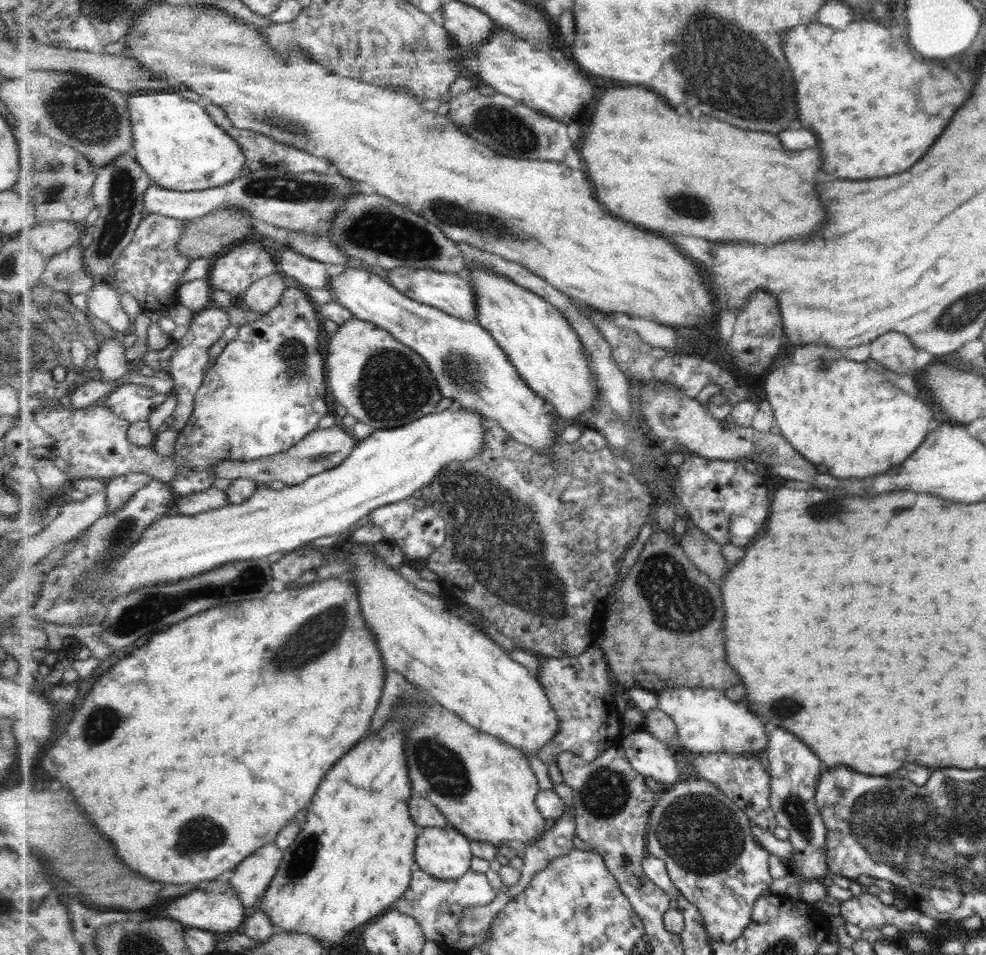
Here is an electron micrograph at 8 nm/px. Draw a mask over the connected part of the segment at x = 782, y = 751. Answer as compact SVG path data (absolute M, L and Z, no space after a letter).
M777 728L775 732L772 731L765 760L771 775L770 803L779 826L788 830L789 840L793 843L795 872L800 878L817 883L829 872L824 849L826 825L822 821L818 807L814 804L816 782L826 768L815 758L815 754L805 742L801 742L797 736L781 728Z

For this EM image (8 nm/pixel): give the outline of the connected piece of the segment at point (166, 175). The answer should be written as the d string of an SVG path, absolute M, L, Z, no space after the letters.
M135 89L127 95L134 128L135 158L153 183L169 190L191 192L225 186L241 176L241 170L246 163L246 154L241 151L241 143L215 124L207 114L206 108L199 106L197 102L189 102L176 92Z

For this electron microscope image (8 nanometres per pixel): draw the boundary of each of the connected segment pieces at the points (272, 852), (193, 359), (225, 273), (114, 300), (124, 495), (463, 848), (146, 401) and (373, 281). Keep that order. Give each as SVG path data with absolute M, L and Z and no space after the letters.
M275 843L258 848L234 870L229 880L248 912L260 904L284 858L284 850Z
M210 307L203 309L194 315L188 331L173 343L178 344L178 351L172 356L171 368L168 373L173 378L173 391L177 394L177 405L173 412L174 421L169 426L170 430L182 431L192 418L195 408L195 395L202 386L207 366L209 366L210 350L213 344L221 340L221 331L231 324L229 314L223 308Z
M241 242L223 256L211 261L207 281L214 291L224 290L235 298L262 277L279 272L275 256L259 243Z
M96 282L86 294L88 312L106 322L120 336L133 330L132 317L121 306L120 291L105 282Z
M130 473L107 481L108 486L104 490L109 504L109 515L127 504L127 501L141 488L145 488L149 482L155 479L145 473Z
M422 827L415 847L417 865L441 880L455 880L472 869L471 841L454 827Z
M125 383L111 391L103 403L106 403L119 416L129 419L132 423L147 421L156 407L151 400L151 396L155 394L148 387Z
M334 268L330 278L330 290L334 299L348 308L355 317L389 331L399 342L420 354L427 361L442 395L445 398L452 398L454 406L469 408L471 412L482 414L490 422L502 426L517 442L529 445L539 450L539 453L549 453L549 450L553 449L556 442L554 426L558 422L558 417L547 412L547 401L527 384L508 354L483 325L453 316L441 308L435 308L435 305L413 300L399 292L399 289L385 278L370 272L369 268L364 270Z

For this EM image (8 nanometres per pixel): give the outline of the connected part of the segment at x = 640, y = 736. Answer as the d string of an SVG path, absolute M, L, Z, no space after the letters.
M644 726L624 738L623 747L632 767L646 777L654 778L669 788L685 777L668 746Z

